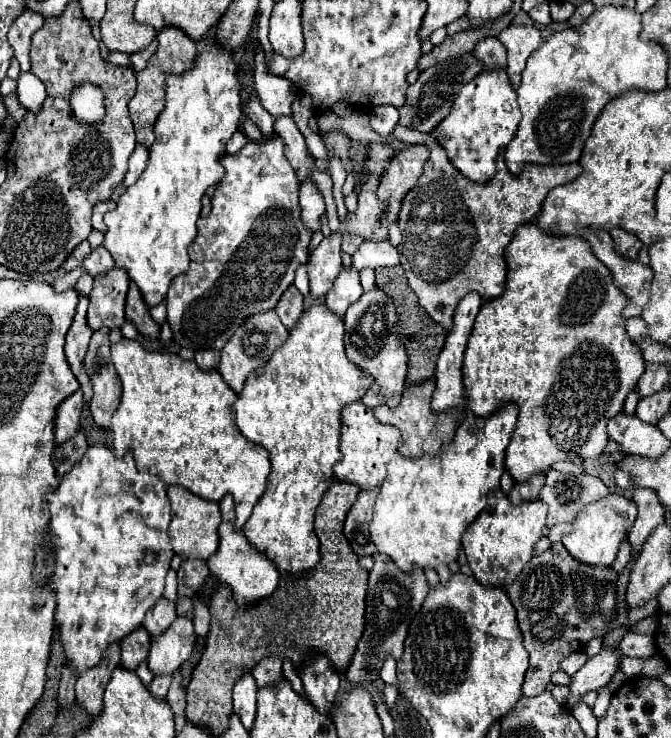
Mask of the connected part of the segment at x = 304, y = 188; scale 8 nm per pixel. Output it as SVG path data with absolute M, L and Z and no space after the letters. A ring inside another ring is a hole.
M312 180L300 186L300 210L304 226L314 234L320 230L320 216L324 214L324 198Z

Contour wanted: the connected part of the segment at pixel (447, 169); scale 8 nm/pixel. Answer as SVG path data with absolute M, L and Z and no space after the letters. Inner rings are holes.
M401 125L394 129L393 136L404 143L420 143L429 145L430 160L426 162L424 174L418 178L416 188L408 192L404 198L398 226L402 230L402 244L398 246L400 262L406 272L410 288L416 292L420 306L438 322L444 330L452 330L452 316L458 302L468 292L478 292L482 300L498 298L506 286L506 262L504 262L504 248L512 240L514 230L520 224L528 224L536 218L542 200L546 194L556 188L558 184L568 184L580 176L580 164L564 164L564 166L536 166L528 164L520 176L512 176L502 160L498 158L498 172L486 184L468 182L456 168L446 160L446 152L436 146L435 140L425 133L412 130Z

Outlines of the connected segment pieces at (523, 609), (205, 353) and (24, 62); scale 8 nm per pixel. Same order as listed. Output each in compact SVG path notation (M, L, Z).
M560 542L534 556L516 582L504 590L518 612L524 648L530 654L530 668L522 686L524 696L544 692L550 684L550 676L560 668L560 662L572 652L582 652L588 640L596 638L602 626L614 616L616 608L616 572L572 560Z
M200 350L194 356L200 370L216 370L220 364L220 352L218 350Z
M24 10L22 16L12 24L8 32L8 40L14 48L14 56L20 62L20 70L30 70L30 38L36 30L40 30L44 24L44 18L32 10Z

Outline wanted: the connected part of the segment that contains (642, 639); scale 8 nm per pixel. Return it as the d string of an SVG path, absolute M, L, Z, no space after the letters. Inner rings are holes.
M628 630L620 642L620 650L624 652L624 656L632 658L650 658L654 654L654 648L654 638L650 634L640 634L632 630Z

